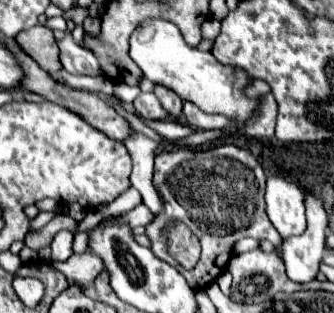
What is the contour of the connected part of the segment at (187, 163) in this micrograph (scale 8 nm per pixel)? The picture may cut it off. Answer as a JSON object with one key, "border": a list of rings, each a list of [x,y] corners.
{"border":[[[224,144],[214,150],[196,152],[190,148],[172,148],[154,158],[154,188],[162,200],[162,212],[146,226],[146,236],[150,238],[150,250],[160,260],[176,266],[174,258],[166,254],[162,238],[162,222],[180,220],[194,230],[202,244],[202,256],[194,270],[186,272],[176,266],[186,278],[192,290],[202,290],[212,284],[224,270],[232,252],[232,244],[242,236],[254,236],[256,240],[268,240],[280,248],[282,238],[274,230],[272,222],[266,216],[264,206],[264,186],[266,176],[262,174],[260,162],[244,148],[234,144]]]}

